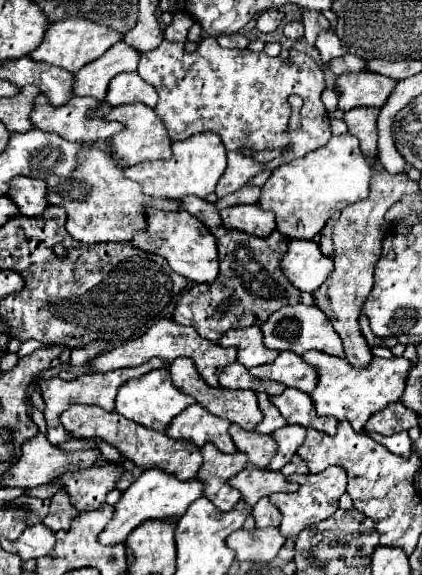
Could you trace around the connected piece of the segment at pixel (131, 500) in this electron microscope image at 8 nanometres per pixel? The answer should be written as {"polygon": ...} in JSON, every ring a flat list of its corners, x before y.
{"polygon":[[150,468,144,470,142,476,128,488,122,492,120,500,114,504,114,516,112,520,106,524,106,528,98,534,98,542,106,544,106,546,114,546,126,540,126,536,138,528,142,522,146,520,160,520,160,522,176,522,182,518,182,514,188,510,188,506,202,496,202,484,198,478,194,480,176,480,174,476,158,470,158,468]]}

